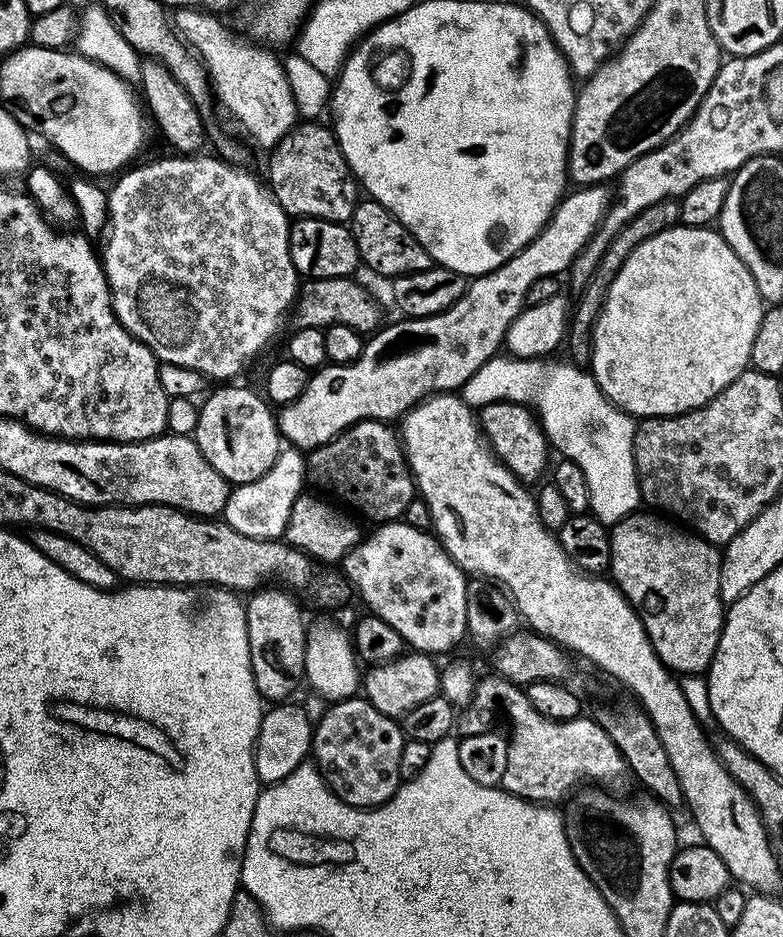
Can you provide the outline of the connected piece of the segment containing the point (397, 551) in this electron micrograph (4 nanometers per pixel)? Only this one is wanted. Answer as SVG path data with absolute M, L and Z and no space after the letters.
M403 520L399 521L385 521L380 525L377 525L376 531L368 535L368 533L361 539L360 543L355 547L349 549L347 555L344 556L340 562L341 571L344 576L349 580L349 585L356 591L360 592L363 600L366 602L367 608L373 615L379 618L379 620L386 621L390 624L396 632L398 632L404 639L405 643L413 650L417 652L423 652L425 655L439 656L438 654L446 652L458 645L463 639L467 637L468 631L468 585L469 579L467 573L461 570L460 567L450 558L449 554L441 546L438 539L436 539L433 533L430 533L427 529L410 526Z

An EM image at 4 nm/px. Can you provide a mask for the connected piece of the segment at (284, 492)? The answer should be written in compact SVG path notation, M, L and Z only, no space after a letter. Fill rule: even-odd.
M285 447L274 466L270 466L270 470L262 474L262 478L235 485L229 491L222 513L223 523L238 530L238 534L246 534L246 538L281 539L290 522L290 510L294 510L294 502L305 491L304 484L306 485L305 453L299 448Z

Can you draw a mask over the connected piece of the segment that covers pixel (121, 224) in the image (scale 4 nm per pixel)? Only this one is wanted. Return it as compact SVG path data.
M168 154L165 160L152 160L149 164L142 164L138 168L137 166L131 167L128 171L125 171L123 175L119 177L120 181L117 182L113 188L107 189L108 196L108 224L106 229L106 239L108 241L104 244L104 252L102 248L102 267L104 270L104 277L108 280L108 291L112 294L112 309L114 314L120 320L122 327L128 331L131 336L141 340L154 355L161 364L173 364L174 366L186 366L190 370L200 372L209 381L220 380L216 382L228 382L231 376L236 376L272 339L276 336L276 331L283 326L284 320L286 324L286 317L289 315L290 309L295 305L296 298L298 295L298 277L294 270L294 262L290 258L290 234L288 229L290 227L290 217L284 212L282 206L273 199L271 191L266 187L265 181L260 180L252 172L247 172L247 167L239 164L230 164L227 160L221 160L219 156L215 154Z

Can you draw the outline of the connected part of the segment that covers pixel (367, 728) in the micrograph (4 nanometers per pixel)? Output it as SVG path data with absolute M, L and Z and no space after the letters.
M355 694L346 700L337 700L327 705L328 709L315 721L312 730L311 759L320 774L338 799L355 808L377 808L385 804L401 786L398 761L402 759L402 746L406 735L393 717L382 714L363 695Z

